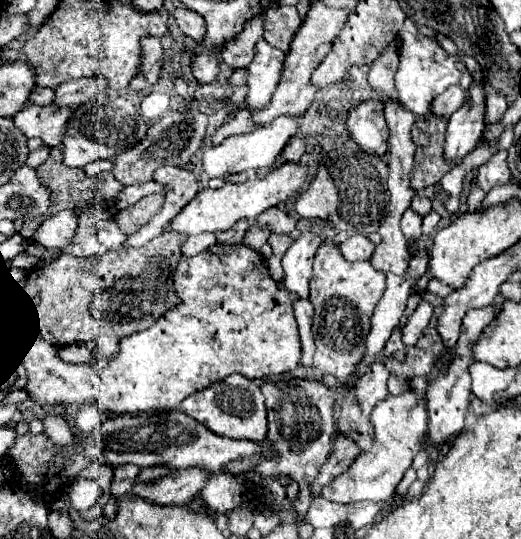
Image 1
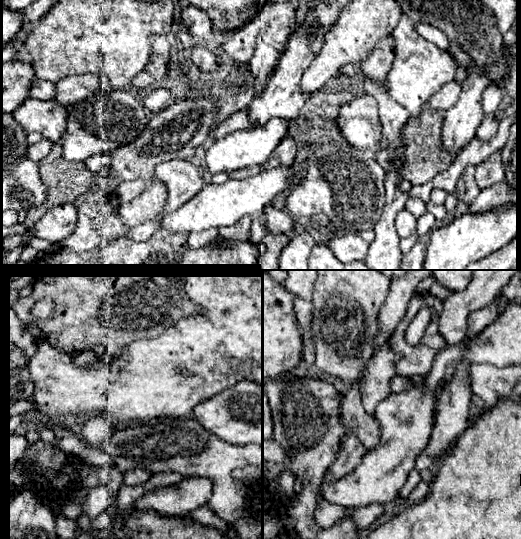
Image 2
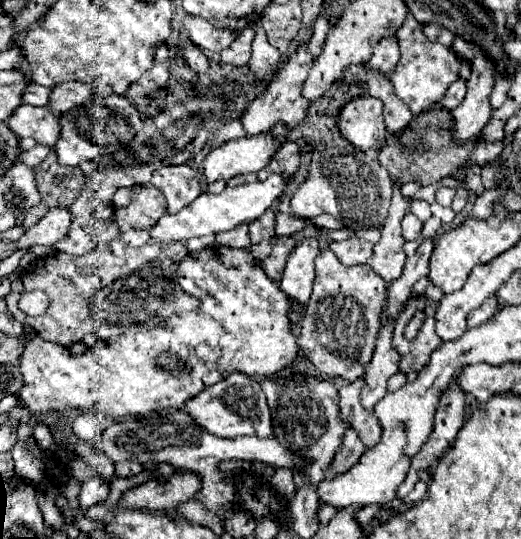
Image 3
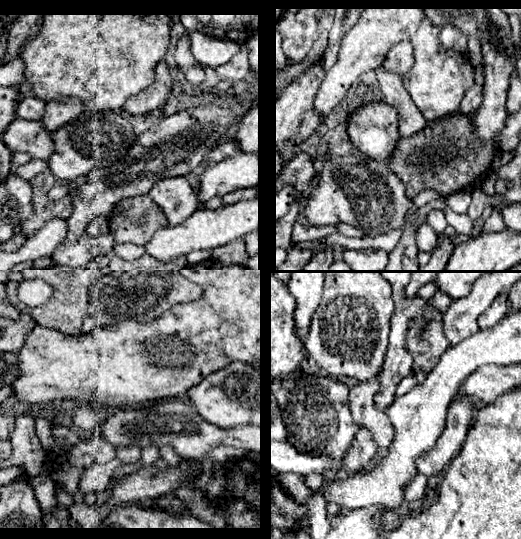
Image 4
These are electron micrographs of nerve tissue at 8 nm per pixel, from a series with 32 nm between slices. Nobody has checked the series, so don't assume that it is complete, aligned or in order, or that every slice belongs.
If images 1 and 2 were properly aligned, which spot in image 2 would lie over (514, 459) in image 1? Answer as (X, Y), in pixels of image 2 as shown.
(517, 460)

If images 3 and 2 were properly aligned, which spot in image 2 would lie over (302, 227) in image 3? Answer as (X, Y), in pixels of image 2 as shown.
(297, 226)

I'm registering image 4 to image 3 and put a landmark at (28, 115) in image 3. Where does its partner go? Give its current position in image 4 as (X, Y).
(25, 129)

